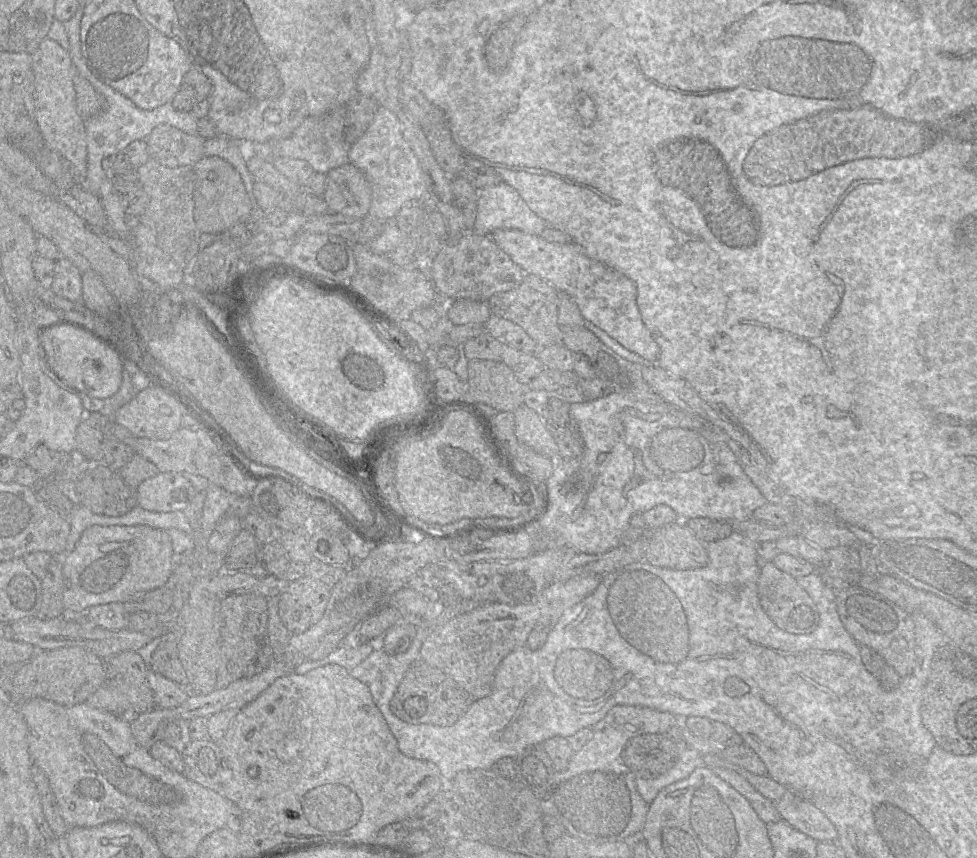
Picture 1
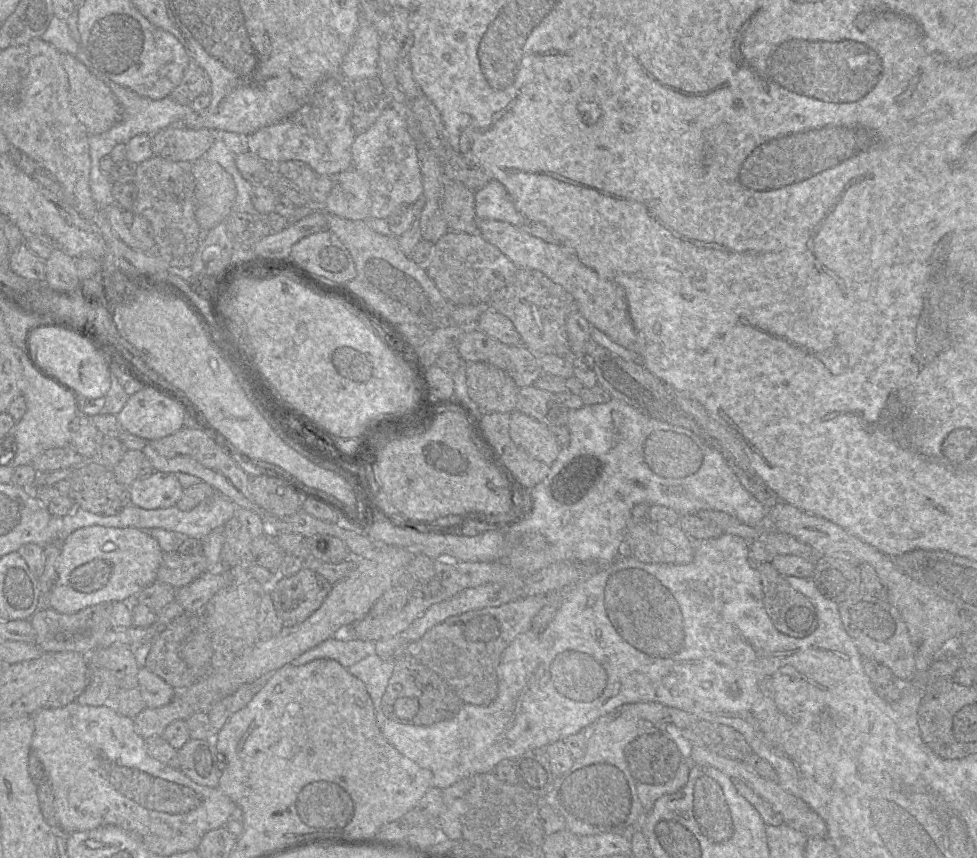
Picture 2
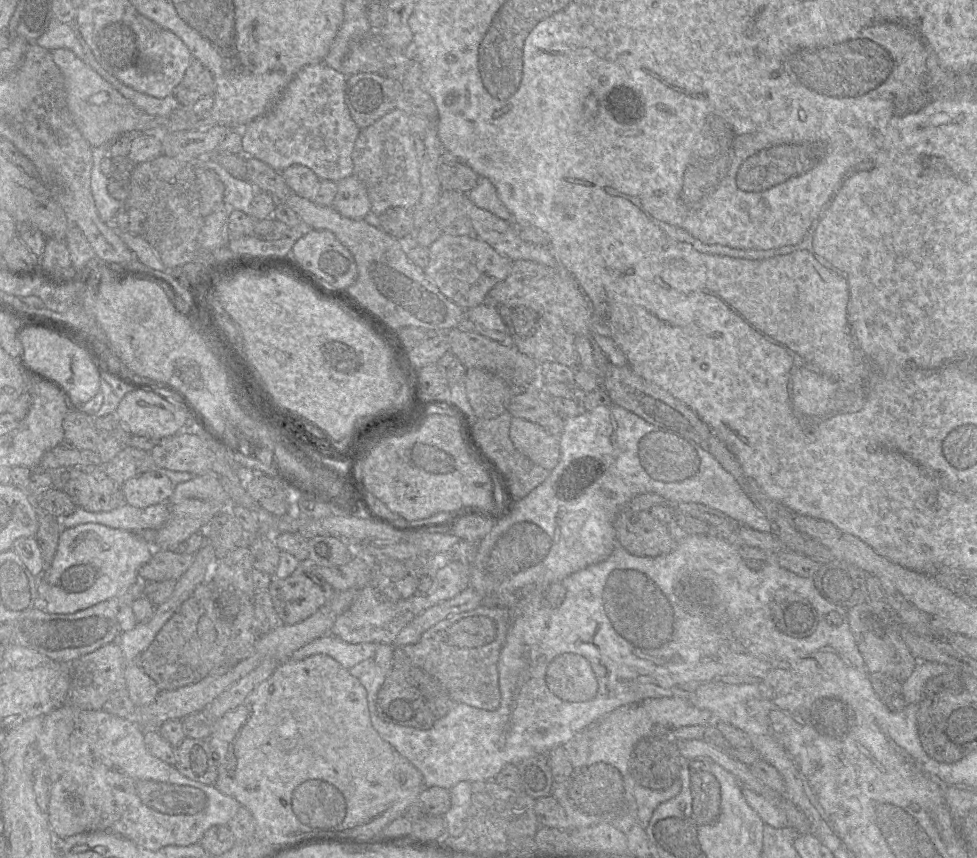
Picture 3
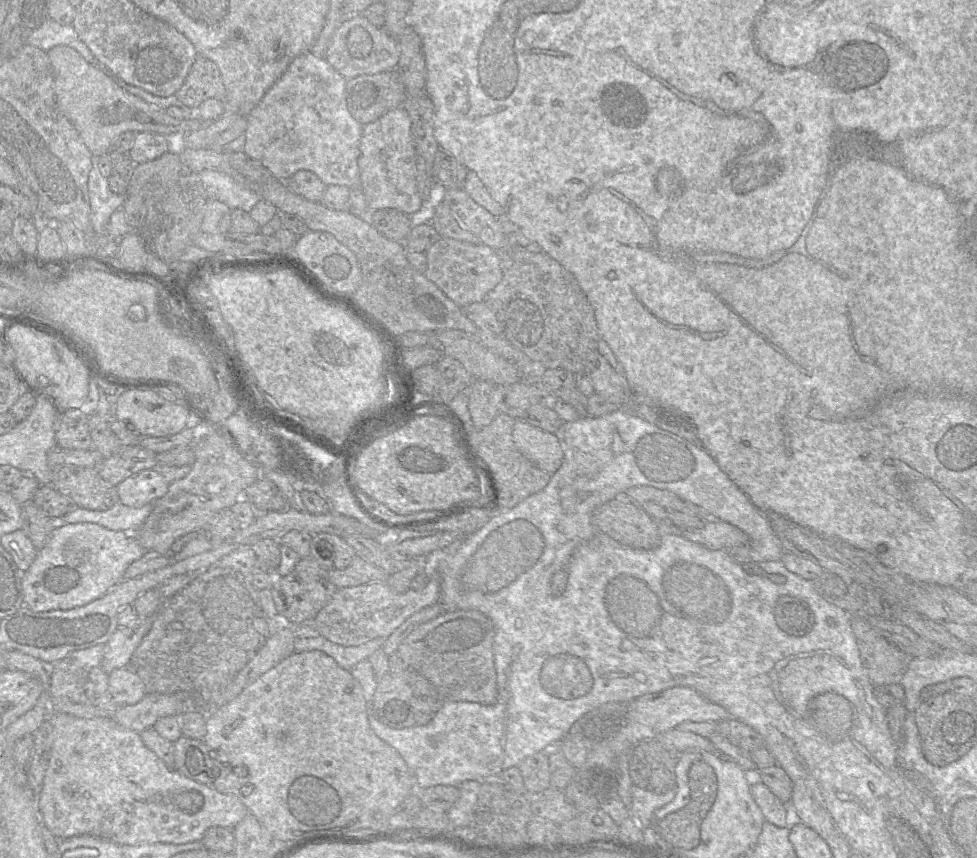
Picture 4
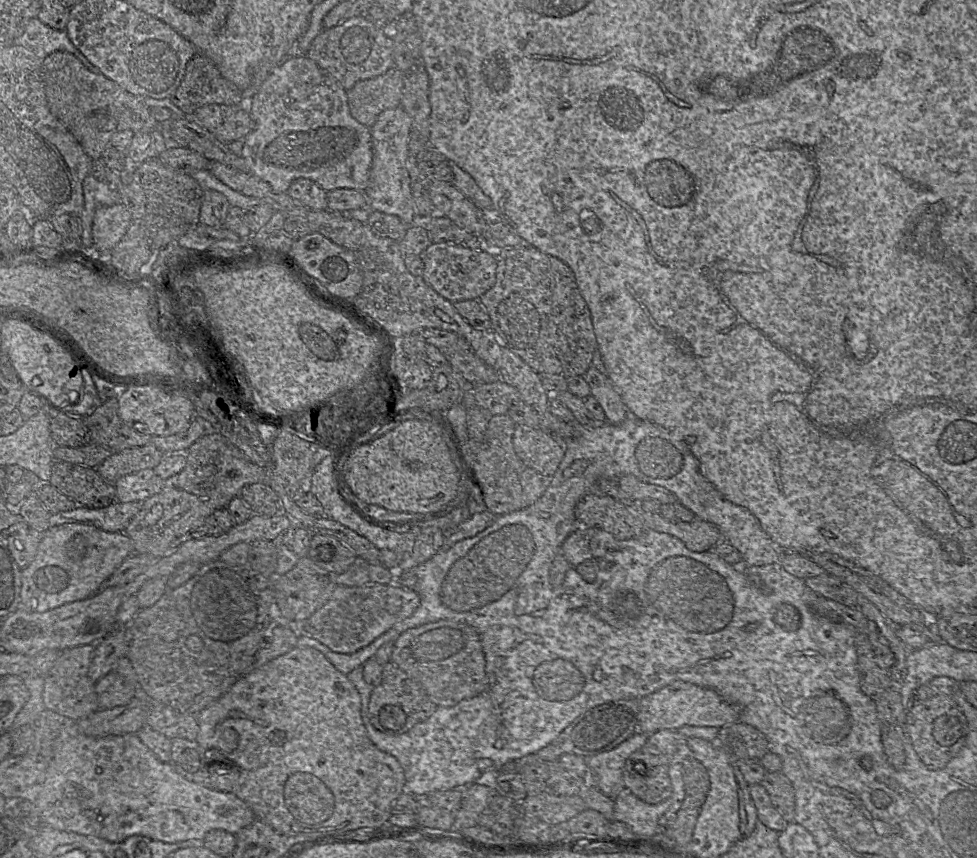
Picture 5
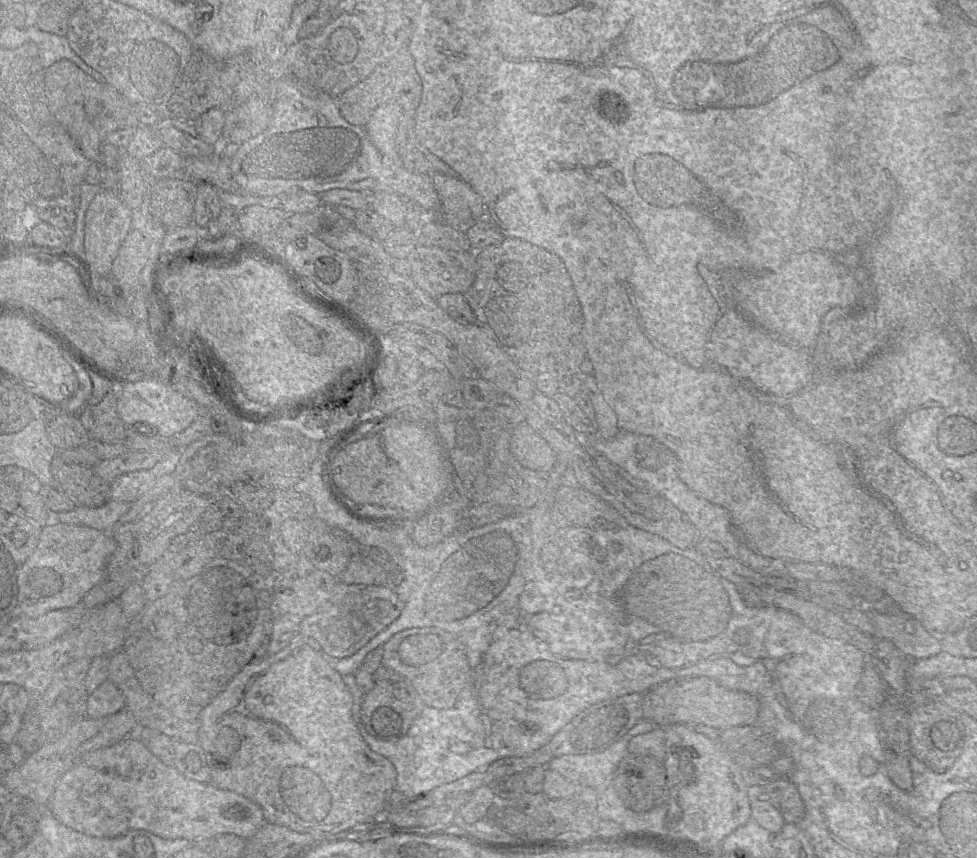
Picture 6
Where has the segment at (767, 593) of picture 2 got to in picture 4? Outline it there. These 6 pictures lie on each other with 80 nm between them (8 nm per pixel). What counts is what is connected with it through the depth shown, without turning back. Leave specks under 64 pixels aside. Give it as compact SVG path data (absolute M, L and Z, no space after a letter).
M780 596L774 606L774 618L780 628L792 636L803 636L814 623L809 605L795 597Z

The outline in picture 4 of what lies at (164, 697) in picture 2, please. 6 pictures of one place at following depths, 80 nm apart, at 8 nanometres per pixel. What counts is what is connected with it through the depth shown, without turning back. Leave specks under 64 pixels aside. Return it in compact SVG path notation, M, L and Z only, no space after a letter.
M126 668L116 669L109 673L108 689L119 706L134 705L147 694L139 676Z

